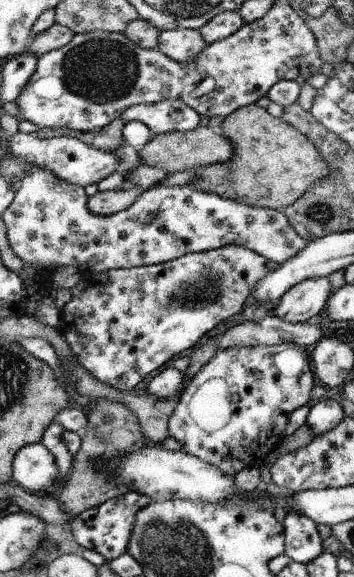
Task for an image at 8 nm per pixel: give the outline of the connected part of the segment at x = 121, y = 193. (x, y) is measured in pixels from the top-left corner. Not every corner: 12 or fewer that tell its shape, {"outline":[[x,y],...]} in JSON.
{"outline":[[138,185],[101,191],[88,198],[96,215],[130,207],[148,189]]}

